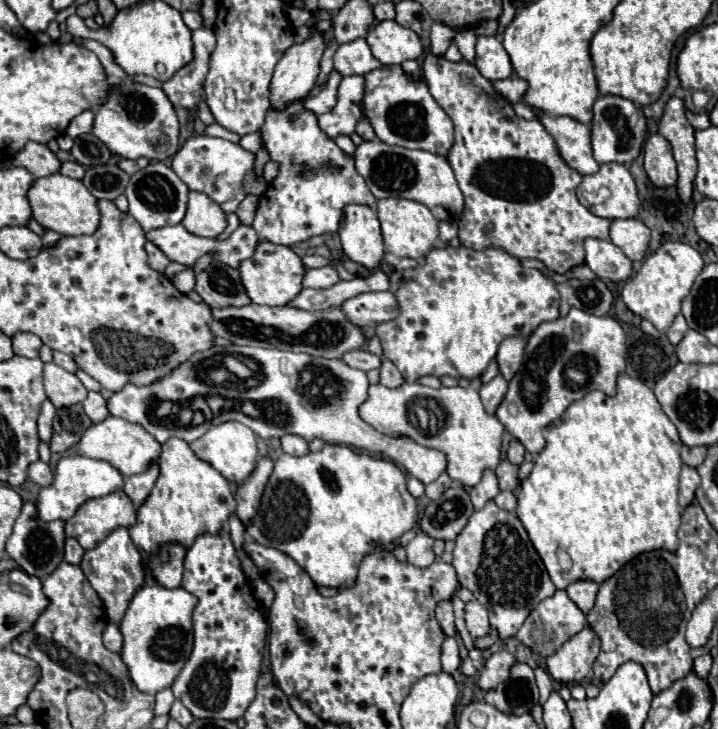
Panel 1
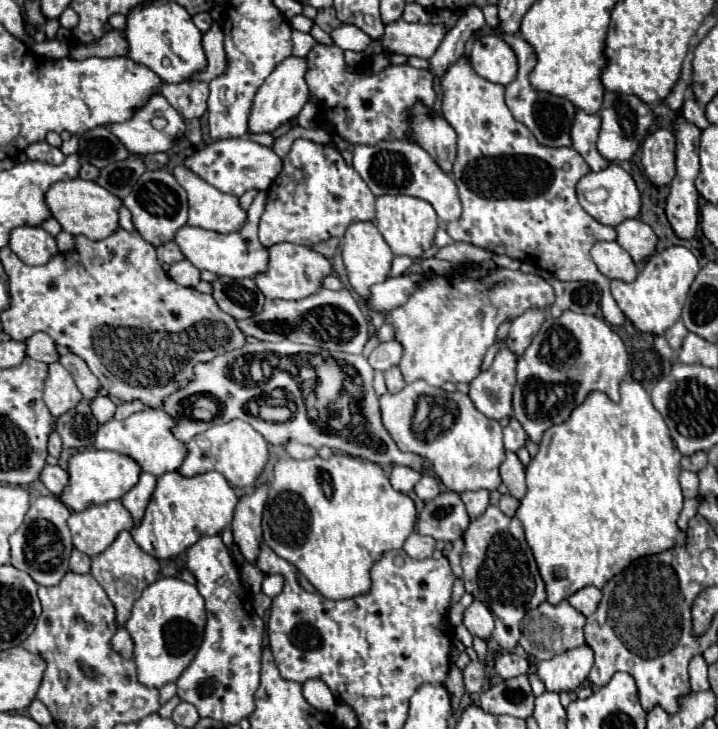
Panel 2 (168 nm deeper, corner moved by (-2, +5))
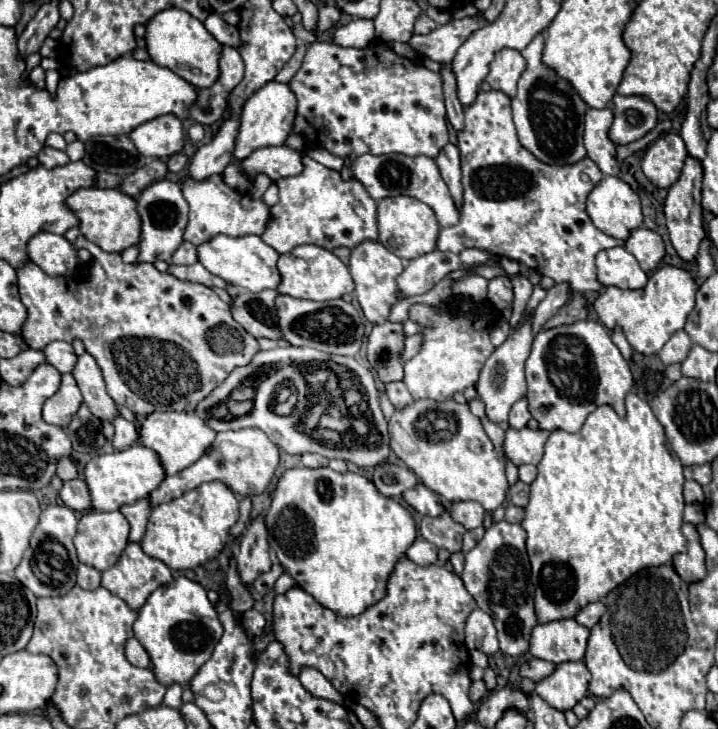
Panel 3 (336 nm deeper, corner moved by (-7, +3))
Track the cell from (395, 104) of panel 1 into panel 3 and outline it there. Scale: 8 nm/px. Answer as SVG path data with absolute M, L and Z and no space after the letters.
M445 144L443 150L439 152L439 156L435 158L441 176L445 180L445 184L451 190L451 196L455 200L455 204L461 208L461 196L463 196L463 188L461 188L461 158L459 158L459 150L455 144Z

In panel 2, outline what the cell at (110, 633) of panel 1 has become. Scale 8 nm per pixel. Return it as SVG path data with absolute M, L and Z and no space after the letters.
M120 626L118 632L114 634L114 638L112 638L112 648L114 648L120 656L124 656L124 658L132 658L132 656L134 656L134 642L132 642L132 638L130 638L130 634L126 632L124 626Z

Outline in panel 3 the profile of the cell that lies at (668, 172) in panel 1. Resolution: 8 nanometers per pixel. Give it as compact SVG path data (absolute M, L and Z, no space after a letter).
M667 132L647 148L645 158L641 162L643 174L655 186L669 188L679 178L685 158L687 158L687 148L683 138L675 132Z

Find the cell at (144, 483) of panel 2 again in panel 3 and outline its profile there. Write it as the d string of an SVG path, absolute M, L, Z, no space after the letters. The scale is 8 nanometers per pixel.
M149 496L137 500L135 504L123 506L121 512L129 520L129 524L131 524L129 540L131 542L141 542L141 538L145 534L145 528L147 528L147 520L151 516L151 500L149 500Z

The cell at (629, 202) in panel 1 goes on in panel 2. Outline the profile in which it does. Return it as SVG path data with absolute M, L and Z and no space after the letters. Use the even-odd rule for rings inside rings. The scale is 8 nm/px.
M610 164L602 172L590 172L578 182L578 200L582 208L600 224L618 226L626 218L638 218L640 212L640 194L632 176L622 170L618 164ZM604 188L608 198L600 204L592 204L584 198L586 190Z

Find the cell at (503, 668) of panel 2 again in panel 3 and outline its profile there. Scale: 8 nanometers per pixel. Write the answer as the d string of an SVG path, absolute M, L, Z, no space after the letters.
M531 658L525 664L521 664L519 674L523 678L531 678L533 682L539 682L541 678L549 676L553 670L555 670L555 666L551 662L545 662L545 660L539 660L539 658Z

